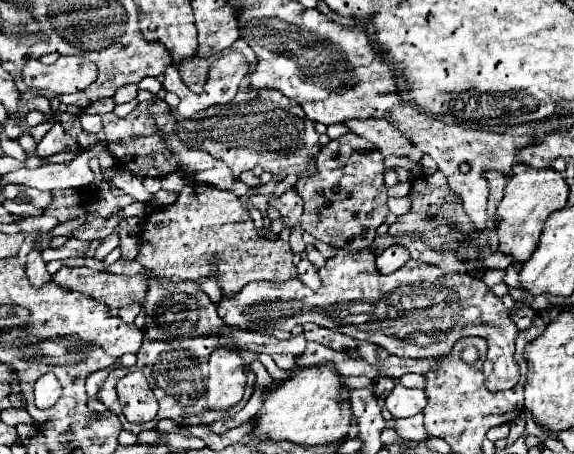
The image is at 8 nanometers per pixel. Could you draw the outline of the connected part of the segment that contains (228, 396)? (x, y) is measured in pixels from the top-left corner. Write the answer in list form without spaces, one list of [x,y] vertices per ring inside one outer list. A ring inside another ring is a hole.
[[[220,346],[210,354],[210,378],[208,378],[208,404],[212,410],[224,410],[236,406],[242,400],[246,372],[244,360],[230,346]]]

